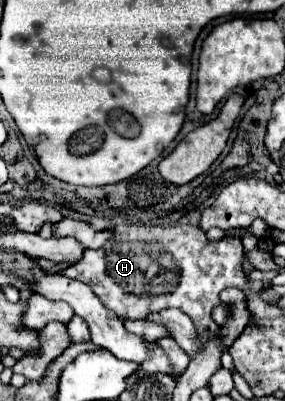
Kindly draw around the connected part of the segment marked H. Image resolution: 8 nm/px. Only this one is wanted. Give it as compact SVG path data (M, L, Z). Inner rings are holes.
M116 226L114 228L114 238L108 242L108 246L98 248L98 250L84 250L84 256L78 264L68 266L60 274L86 282L94 294L100 298L100 302L114 310L120 318L130 318L130 320L144 320L152 312L160 312L164 308L178 308L184 314L188 314L198 328L198 334L204 342L210 342L218 338L218 326L210 318L212 308L220 302L218 294L224 288L262 288L262 282L248 282L246 274L240 268L240 260L244 256L244 248L240 244L240 238L222 238L216 242L210 242L206 234L198 226Z

